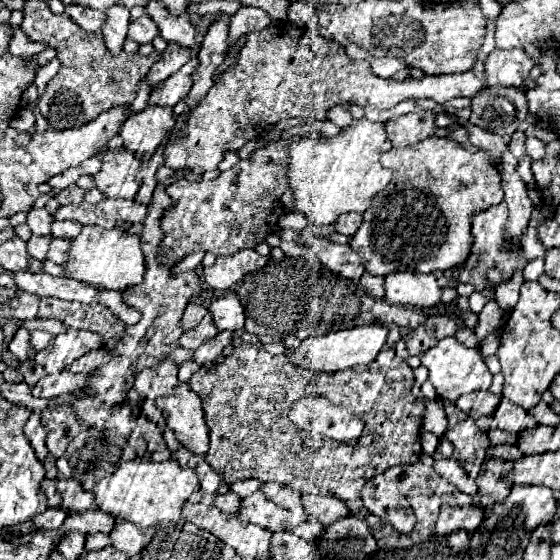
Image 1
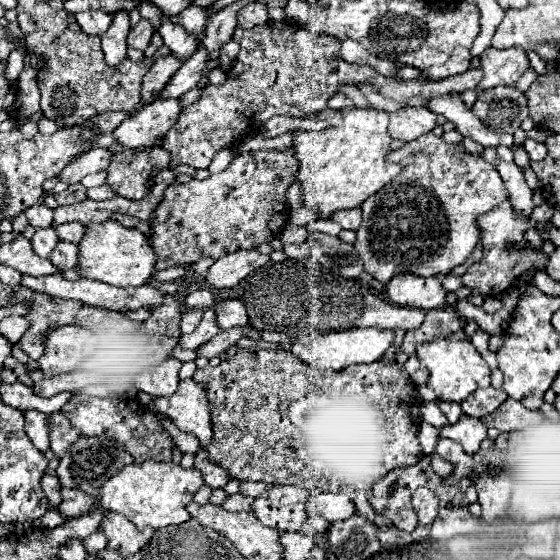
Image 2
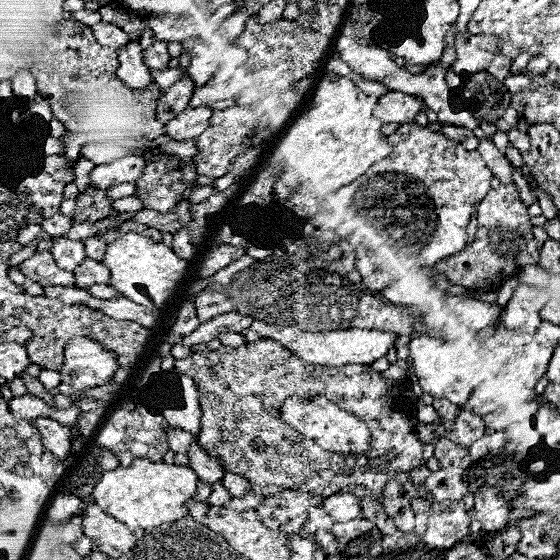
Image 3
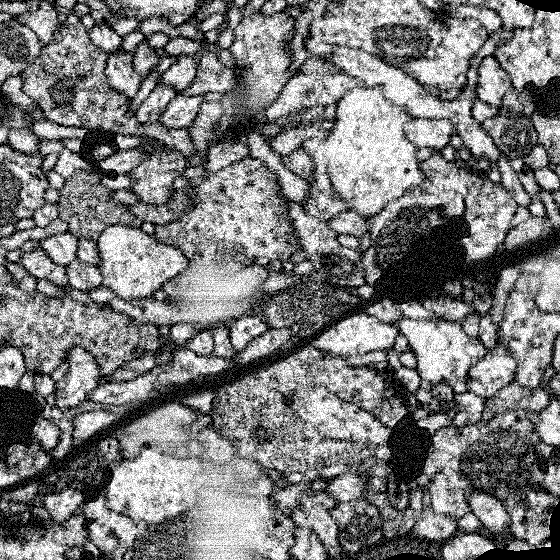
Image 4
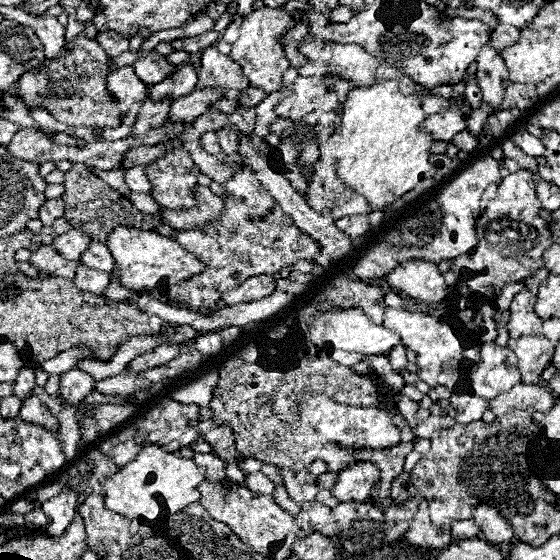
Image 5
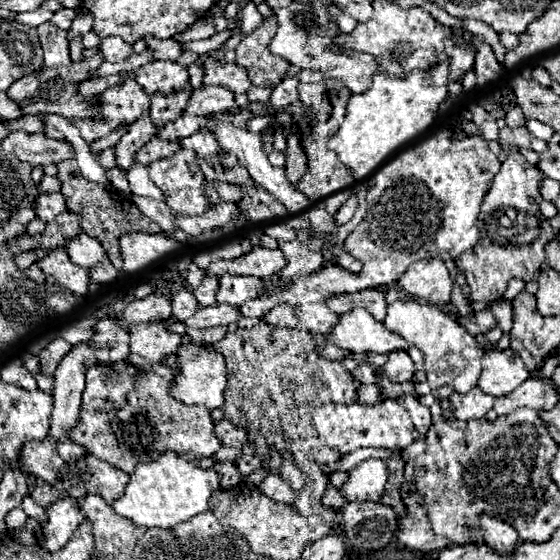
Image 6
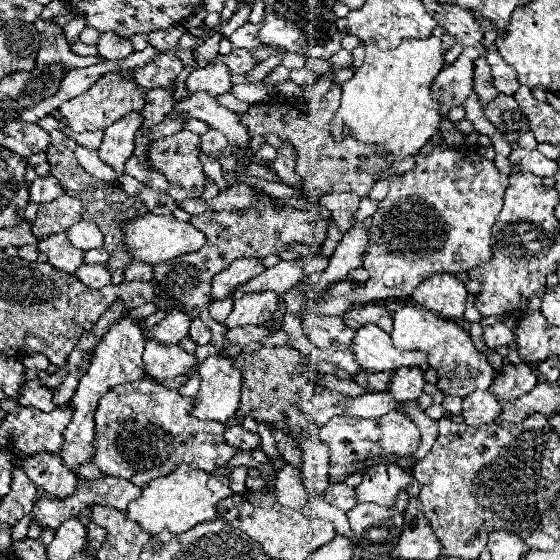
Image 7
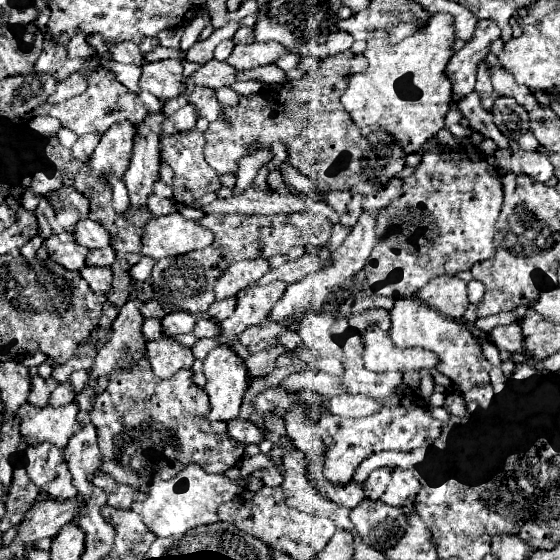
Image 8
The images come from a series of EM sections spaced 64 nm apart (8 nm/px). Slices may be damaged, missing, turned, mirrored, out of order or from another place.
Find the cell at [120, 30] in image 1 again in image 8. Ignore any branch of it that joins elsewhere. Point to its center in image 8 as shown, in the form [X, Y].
[107, 102]

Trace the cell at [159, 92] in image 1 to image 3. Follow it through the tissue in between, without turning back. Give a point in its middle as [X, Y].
[228, 82]

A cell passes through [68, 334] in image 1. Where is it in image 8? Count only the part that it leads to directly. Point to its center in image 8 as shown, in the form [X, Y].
[63, 395]

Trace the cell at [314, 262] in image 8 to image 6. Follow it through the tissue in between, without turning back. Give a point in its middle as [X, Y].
[264, 261]

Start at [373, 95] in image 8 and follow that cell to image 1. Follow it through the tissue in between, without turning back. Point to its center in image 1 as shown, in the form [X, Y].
[330, 175]

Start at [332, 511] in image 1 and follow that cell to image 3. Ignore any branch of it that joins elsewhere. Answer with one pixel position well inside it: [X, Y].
[343, 507]

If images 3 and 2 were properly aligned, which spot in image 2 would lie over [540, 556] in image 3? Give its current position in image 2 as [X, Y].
[542, 554]

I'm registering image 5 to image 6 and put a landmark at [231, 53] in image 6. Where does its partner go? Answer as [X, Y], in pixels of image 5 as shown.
[229, 47]

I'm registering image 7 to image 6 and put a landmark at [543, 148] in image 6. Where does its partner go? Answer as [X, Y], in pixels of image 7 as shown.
[554, 168]

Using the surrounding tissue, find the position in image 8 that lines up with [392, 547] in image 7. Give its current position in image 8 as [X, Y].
[392, 547]

